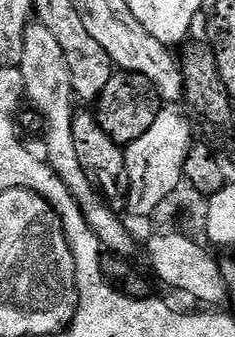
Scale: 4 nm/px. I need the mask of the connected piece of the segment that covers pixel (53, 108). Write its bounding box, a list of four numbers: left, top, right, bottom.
[20,20,133,259]

